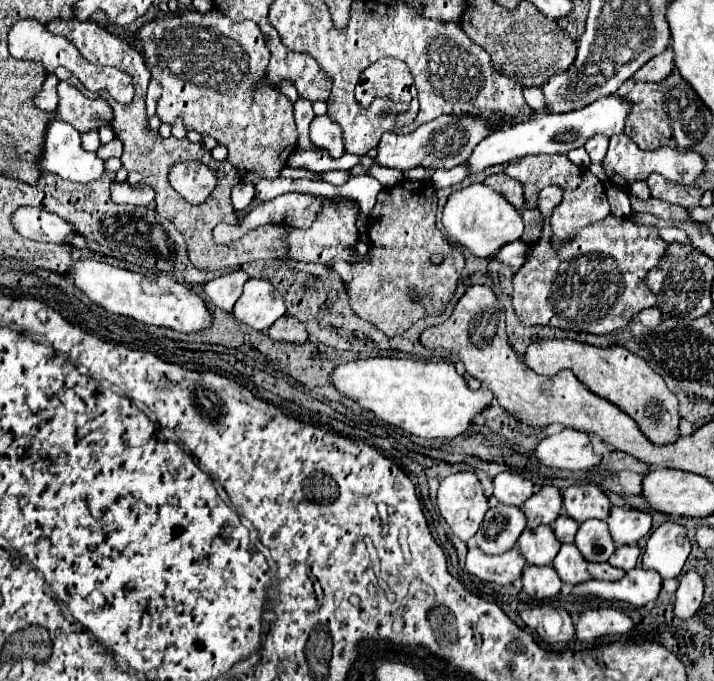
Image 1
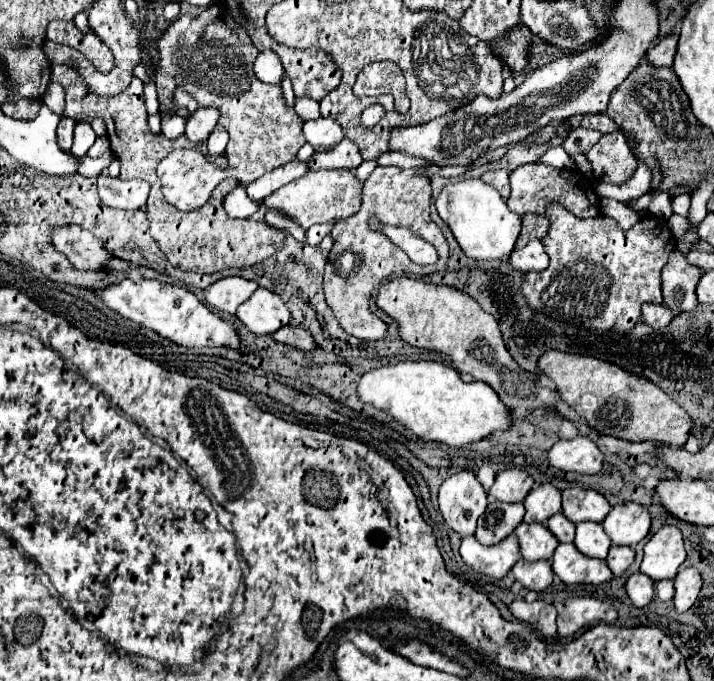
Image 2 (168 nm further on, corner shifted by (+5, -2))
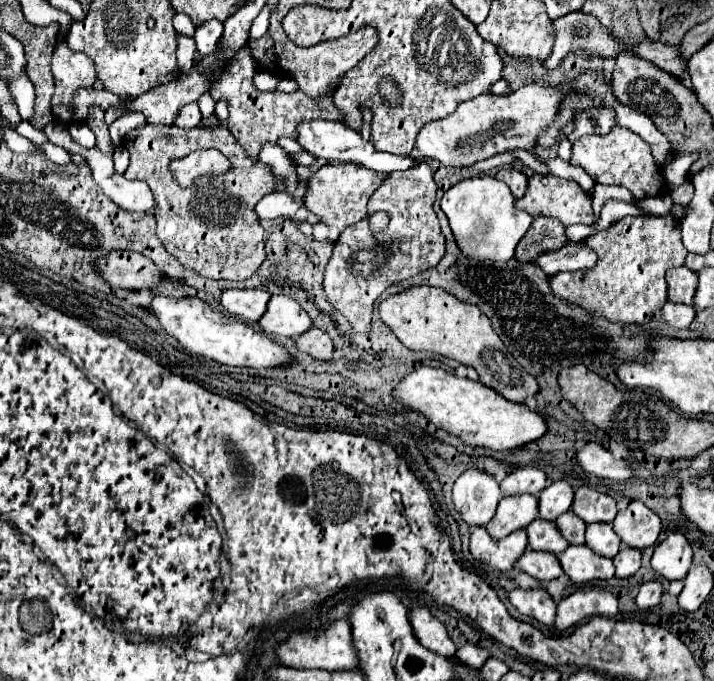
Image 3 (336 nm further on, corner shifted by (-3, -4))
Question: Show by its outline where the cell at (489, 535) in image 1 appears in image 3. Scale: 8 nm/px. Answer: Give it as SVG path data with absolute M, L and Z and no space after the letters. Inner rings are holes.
M521 494L521 496L505 496L501 498L497 512L493 520L487 524L487 532L493 540L501 540L509 536L511 532L529 526L539 516L537 508L537 498L531 494Z

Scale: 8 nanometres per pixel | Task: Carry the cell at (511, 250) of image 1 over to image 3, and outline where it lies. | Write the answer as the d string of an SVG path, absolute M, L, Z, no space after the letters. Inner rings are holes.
M585 240L567 242L563 248L543 252L535 258L535 264L549 276L563 272L563 270L589 268L589 266L595 266L595 262L597 262L597 256L595 256L593 250L589 250L585 246Z

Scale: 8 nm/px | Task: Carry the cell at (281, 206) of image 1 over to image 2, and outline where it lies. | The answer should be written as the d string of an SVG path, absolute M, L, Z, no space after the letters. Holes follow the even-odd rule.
M311 170L265 198L265 206L285 212L291 220L307 230L313 224L325 224L353 216L361 206L361 190L363 182L353 170Z

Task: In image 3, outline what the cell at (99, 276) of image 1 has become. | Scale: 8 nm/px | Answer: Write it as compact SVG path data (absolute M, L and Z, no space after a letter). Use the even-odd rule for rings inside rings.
M153 294L149 312L159 320L161 328L177 338L177 342L189 352L197 356L207 356L215 362L229 364L229 366L251 366L251 368L269 368L269 366L283 366L291 364L289 352L267 338L261 332L255 332L245 322L221 314L217 308L209 306L199 298L167 298L161 294Z

